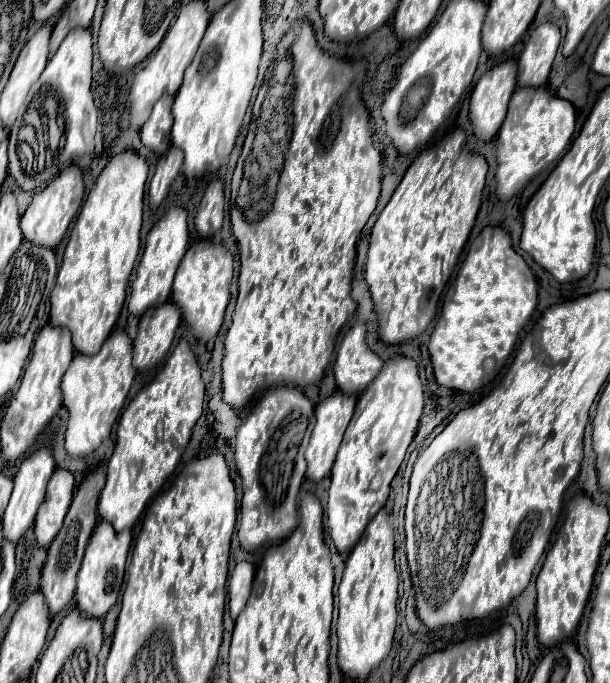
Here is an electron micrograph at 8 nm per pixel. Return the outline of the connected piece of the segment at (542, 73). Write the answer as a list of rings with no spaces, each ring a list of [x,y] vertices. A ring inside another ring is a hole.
[[[543,23],[535,27],[519,57],[517,83],[521,87],[541,87],[547,83],[559,41],[561,33],[555,23]]]

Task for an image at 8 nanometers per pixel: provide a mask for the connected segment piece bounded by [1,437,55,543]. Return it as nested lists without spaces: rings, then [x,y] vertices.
[[[47,437],[47,441],[29,457],[25,457],[13,477],[13,483],[15,483],[15,489],[13,489],[13,495],[11,495],[11,501],[5,509],[5,515],[3,515],[3,533],[9,541],[17,543],[19,537],[29,529],[33,527],[33,521],[35,521],[35,513],[39,509],[39,505],[43,503],[45,499],[45,487],[47,487],[47,481],[49,477],[53,475],[55,471],[55,461],[53,461],[53,453],[51,453],[51,439],[53,437]]]

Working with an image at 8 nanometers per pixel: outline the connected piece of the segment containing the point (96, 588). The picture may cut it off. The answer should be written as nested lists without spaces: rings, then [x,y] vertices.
[[[99,521],[89,543],[87,543],[87,549],[85,549],[85,557],[83,557],[83,563],[81,563],[81,569],[79,569],[79,575],[77,575],[77,591],[75,591],[75,601],[77,601],[77,607],[81,613],[85,613],[87,617],[97,617],[101,619],[117,601],[119,597],[119,589],[121,589],[121,583],[123,583],[123,577],[119,579],[119,585],[113,587],[113,591],[109,589],[107,585],[107,571],[115,565],[113,559],[115,559],[115,547],[117,547],[117,533],[111,529],[111,525],[107,525],[107,521]]]

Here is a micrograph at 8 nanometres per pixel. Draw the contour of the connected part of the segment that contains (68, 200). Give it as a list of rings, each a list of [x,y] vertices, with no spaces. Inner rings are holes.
[[[69,165],[65,171],[61,171],[43,191],[39,191],[33,201],[29,203],[27,211],[21,217],[21,231],[23,237],[35,245],[43,247],[55,247],[63,239],[65,231],[69,229],[73,217],[77,215],[81,201],[83,201],[85,185],[83,185],[83,175],[77,165]]]

